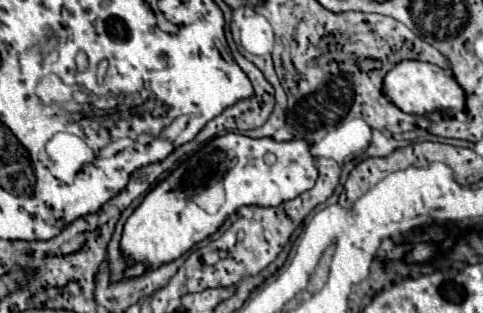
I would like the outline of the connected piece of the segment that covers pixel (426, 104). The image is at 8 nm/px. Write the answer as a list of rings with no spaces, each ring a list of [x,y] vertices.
[[[401,61],[397,63],[383,81],[383,89],[385,95],[391,99],[391,103],[395,103],[403,113],[413,113],[413,115],[425,115],[431,113],[435,109],[459,109],[465,111],[465,91],[461,89],[461,85],[447,75],[441,67],[431,65],[431,63],[423,63],[423,61]]]

